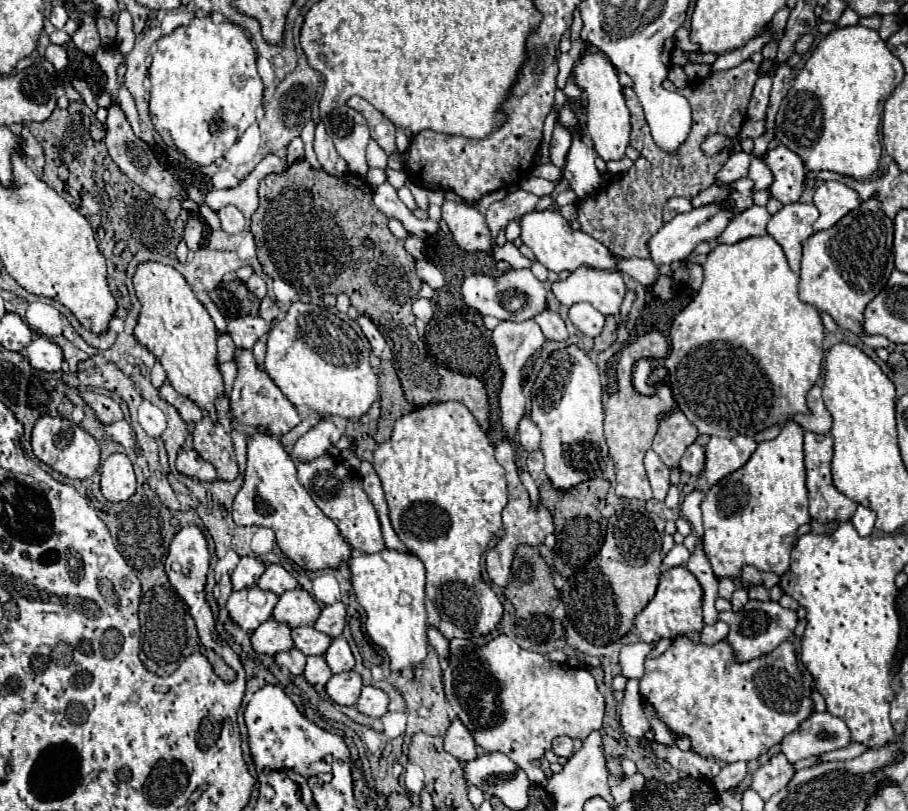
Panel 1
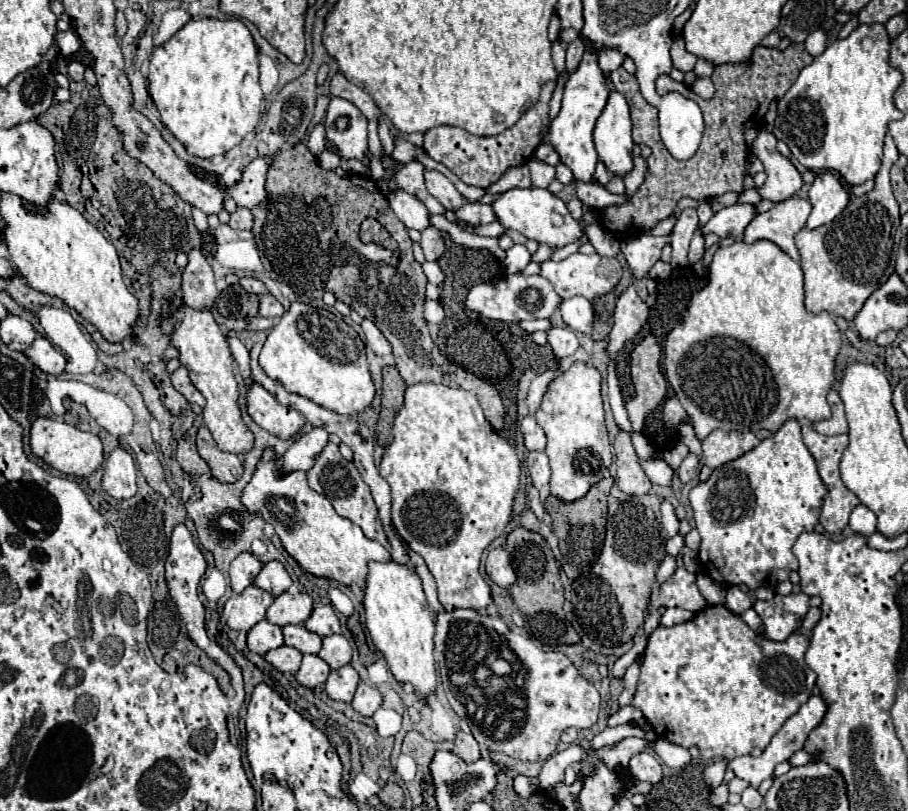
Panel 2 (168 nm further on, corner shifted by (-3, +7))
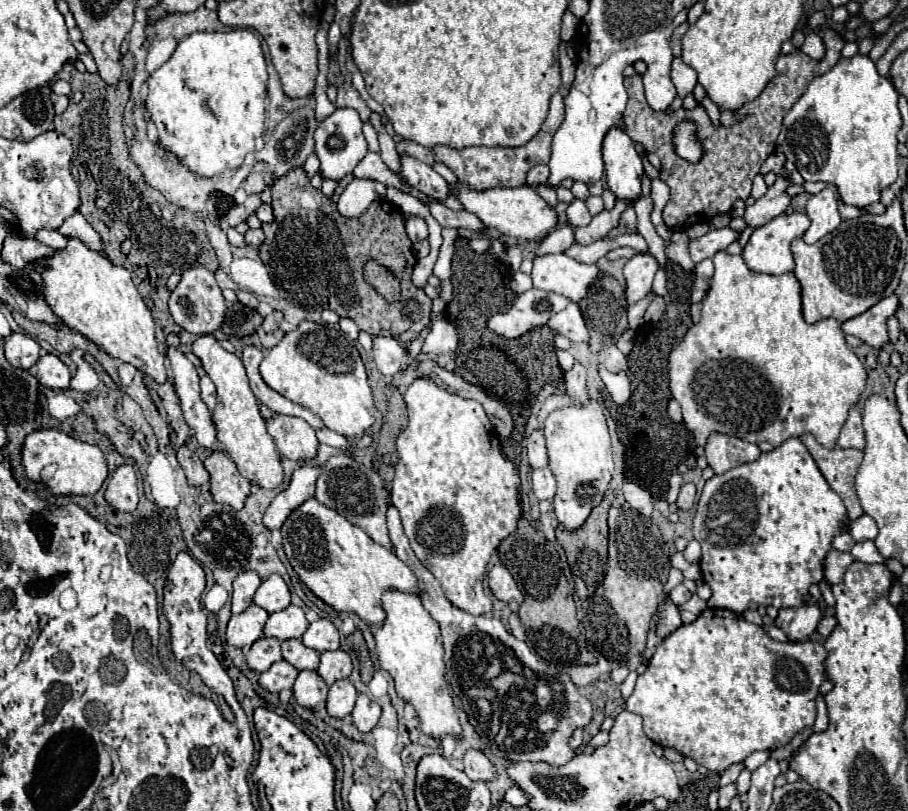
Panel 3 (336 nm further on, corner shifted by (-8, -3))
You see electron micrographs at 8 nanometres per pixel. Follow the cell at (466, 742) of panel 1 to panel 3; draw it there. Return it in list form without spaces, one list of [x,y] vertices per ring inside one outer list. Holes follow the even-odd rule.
[[[469,749],[463,757],[463,765],[465,765],[465,775],[473,781],[491,781],[495,777],[495,769],[493,769],[493,763],[481,753],[481,751],[475,751],[475,749]]]

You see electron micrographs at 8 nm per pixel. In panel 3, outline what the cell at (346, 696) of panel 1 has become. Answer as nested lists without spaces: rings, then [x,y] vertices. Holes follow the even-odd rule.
[[[349,679],[335,681],[335,683],[329,687],[327,713],[329,713],[331,717],[345,719],[345,717],[349,717],[349,713],[353,711],[355,699],[357,699],[357,689],[351,685]]]

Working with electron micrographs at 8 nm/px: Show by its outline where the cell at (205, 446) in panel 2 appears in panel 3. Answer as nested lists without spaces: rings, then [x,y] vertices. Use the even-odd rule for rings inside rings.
[[[213,451],[205,459],[205,469],[211,475],[211,495],[215,503],[227,503],[233,509],[243,509],[251,483],[239,475],[235,463],[221,451]]]

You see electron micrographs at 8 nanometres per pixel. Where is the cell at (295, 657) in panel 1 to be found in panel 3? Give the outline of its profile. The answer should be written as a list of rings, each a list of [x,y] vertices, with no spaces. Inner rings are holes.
[[[277,661],[271,665],[271,669],[267,669],[265,673],[259,675],[259,685],[269,693],[279,693],[283,689],[293,687],[295,675],[299,675],[299,671],[295,671],[295,667],[291,667],[287,661]]]

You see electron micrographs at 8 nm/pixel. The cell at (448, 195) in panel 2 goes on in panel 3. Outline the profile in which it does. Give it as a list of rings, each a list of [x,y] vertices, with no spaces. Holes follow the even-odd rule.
[[[405,153],[399,155],[401,161],[401,175],[419,191],[433,199],[445,199],[449,197],[449,187],[447,181],[433,171],[433,167],[417,161],[415,157],[409,157]]]

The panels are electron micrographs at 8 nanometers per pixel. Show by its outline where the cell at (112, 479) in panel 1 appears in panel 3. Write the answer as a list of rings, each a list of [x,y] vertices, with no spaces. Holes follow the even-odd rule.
[[[121,465],[113,473],[105,491],[105,499],[117,511],[123,511],[123,513],[135,511],[139,501],[139,491],[137,491],[137,477],[131,465]]]

